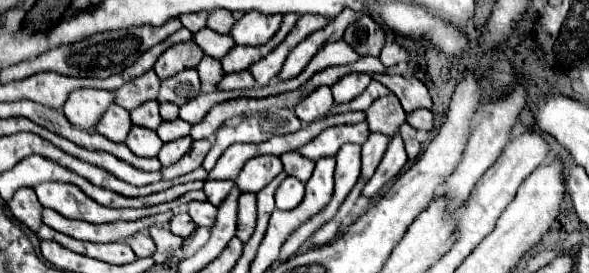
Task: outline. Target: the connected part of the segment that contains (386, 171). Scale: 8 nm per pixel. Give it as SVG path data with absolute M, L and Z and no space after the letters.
M394 135L386 153L384 153L384 157L382 157L382 161L380 161L380 165L378 165L378 169L376 169L376 173L372 175L372 179L364 187L362 195L372 197L376 191L380 191L380 187L384 183L392 181L402 171L406 161L408 161L408 157L406 157L406 151L404 151L404 143L402 143L400 135Z

